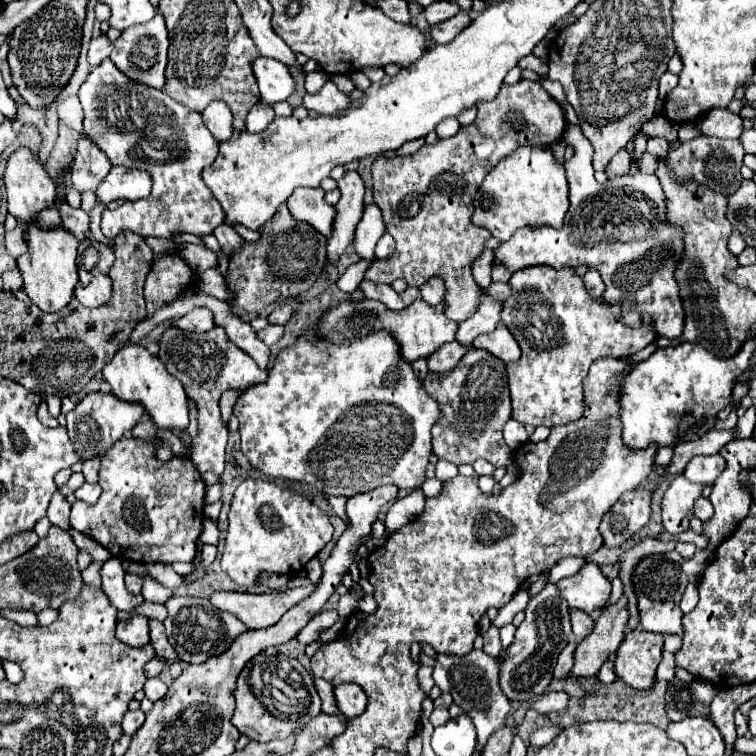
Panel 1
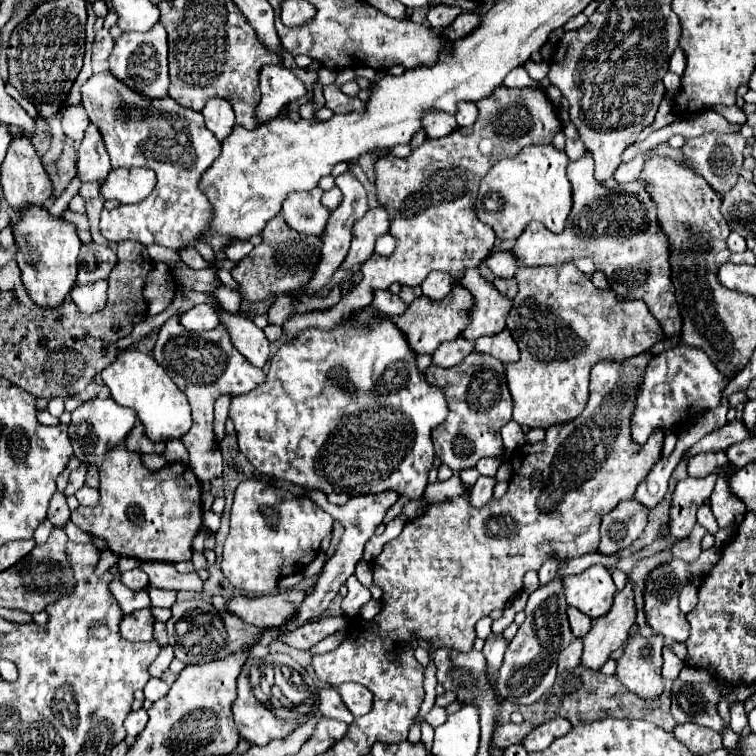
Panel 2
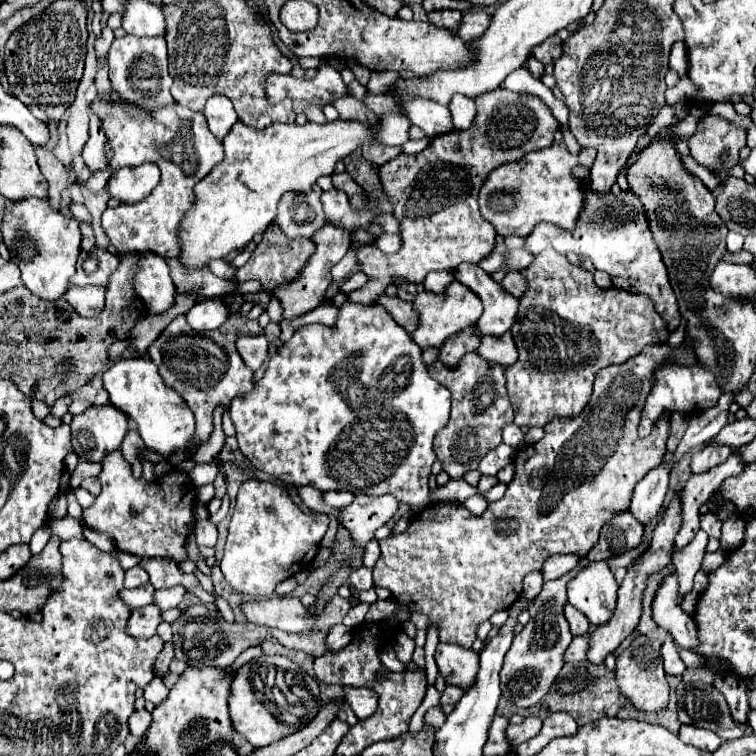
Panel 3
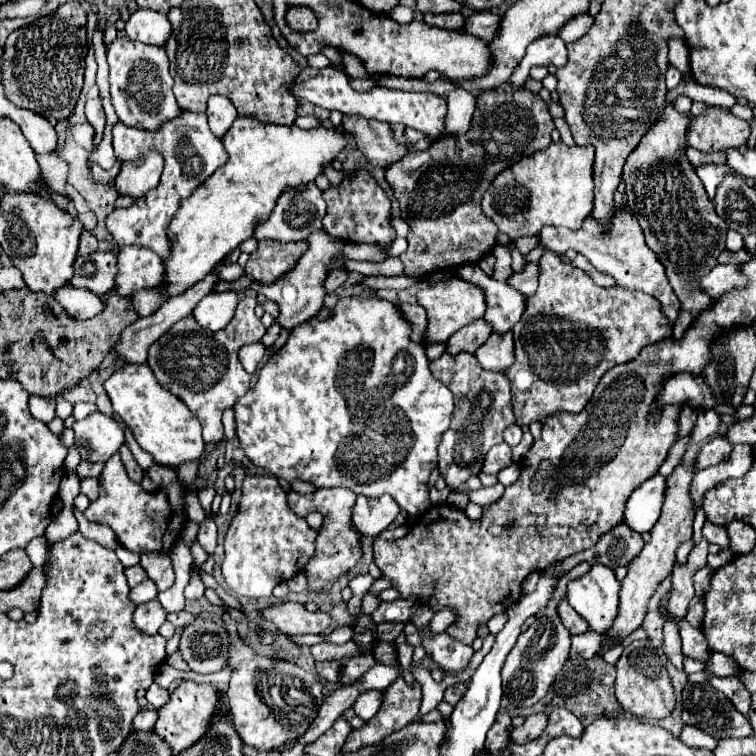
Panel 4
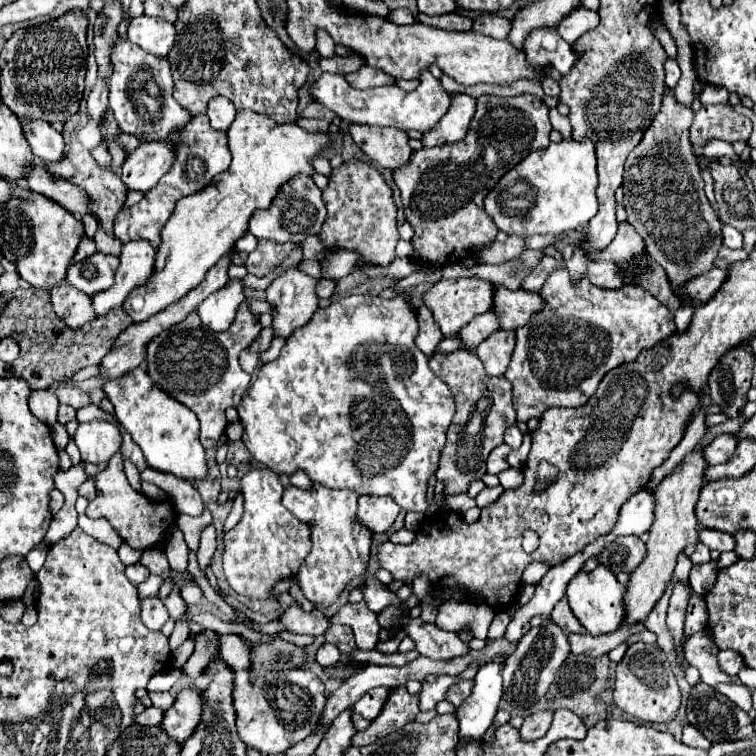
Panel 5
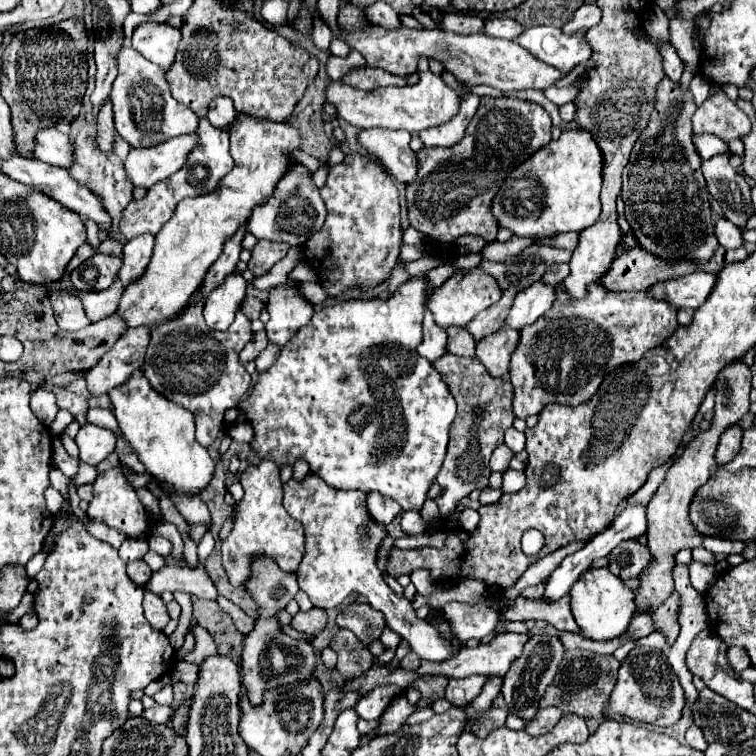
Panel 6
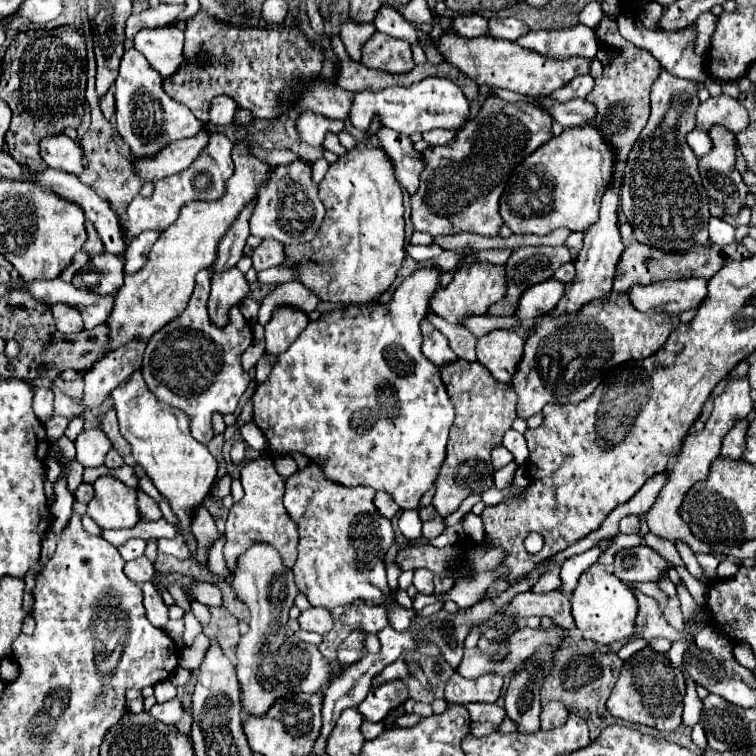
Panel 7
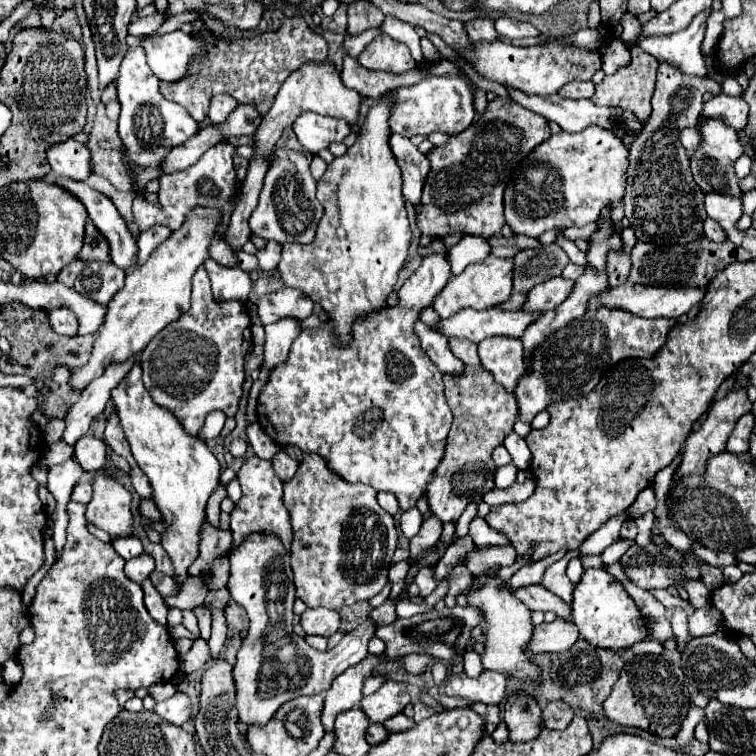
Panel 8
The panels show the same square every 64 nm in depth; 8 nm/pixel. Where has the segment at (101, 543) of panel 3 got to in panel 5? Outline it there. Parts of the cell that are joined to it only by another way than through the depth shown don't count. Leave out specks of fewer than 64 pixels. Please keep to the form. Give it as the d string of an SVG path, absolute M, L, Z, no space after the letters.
M80 514L78 516L78 526L90 534L92 538L96 538L98 542L104 542L108 546L112 546L114 549L118 549L122 544L122 538L118 536L118 533L106 520L90 520L86 514Z

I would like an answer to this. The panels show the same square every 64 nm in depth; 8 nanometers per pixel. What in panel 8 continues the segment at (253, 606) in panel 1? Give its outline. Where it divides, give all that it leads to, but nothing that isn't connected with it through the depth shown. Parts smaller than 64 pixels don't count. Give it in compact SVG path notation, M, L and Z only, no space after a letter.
M308 608L302 618L300 624L306 630L306 634L320 634L330 638L334 632L338 632L342 622L342 616L338 610L328 610L328 608Z

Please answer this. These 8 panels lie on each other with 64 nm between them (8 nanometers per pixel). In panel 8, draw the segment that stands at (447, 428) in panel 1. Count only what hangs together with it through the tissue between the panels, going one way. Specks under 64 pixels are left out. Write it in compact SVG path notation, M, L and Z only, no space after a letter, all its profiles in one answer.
M466 366L462 376L444 376L444 386L444 396L454 414L454 424L448 434L444 458L426 486L426 496L430 512L438 516L440 522L456 524L470 502L482 500L484 494L494 488L496 464L492 460L492 450L512 432L518 418L518 404L514 394L508 394L482 366Z

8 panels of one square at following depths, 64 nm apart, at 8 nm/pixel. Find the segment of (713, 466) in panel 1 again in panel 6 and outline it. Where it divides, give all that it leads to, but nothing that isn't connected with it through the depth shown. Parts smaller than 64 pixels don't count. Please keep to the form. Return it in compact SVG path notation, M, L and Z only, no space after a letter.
M738 424L730 426L722 436L720 436L720 446L716 452L716 462L726 464L730 462L738 452L740 452L740 438L742 438L742 428Z

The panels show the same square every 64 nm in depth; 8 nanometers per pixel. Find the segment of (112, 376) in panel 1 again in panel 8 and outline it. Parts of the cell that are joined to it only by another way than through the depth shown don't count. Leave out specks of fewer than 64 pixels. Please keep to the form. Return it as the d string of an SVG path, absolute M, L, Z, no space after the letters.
M138 362L132 366L128 376L112 390L112 400L116 404L132 454L152 486L152 502L162 514L164 532L160 544L172 560L174 582L180 592L188 578L188 568L198 558L198 544L202 528L206 524L208 498L216 488L222 486L220 464L202 440L184 432L172 412L152 402L142 384L142 368Z

